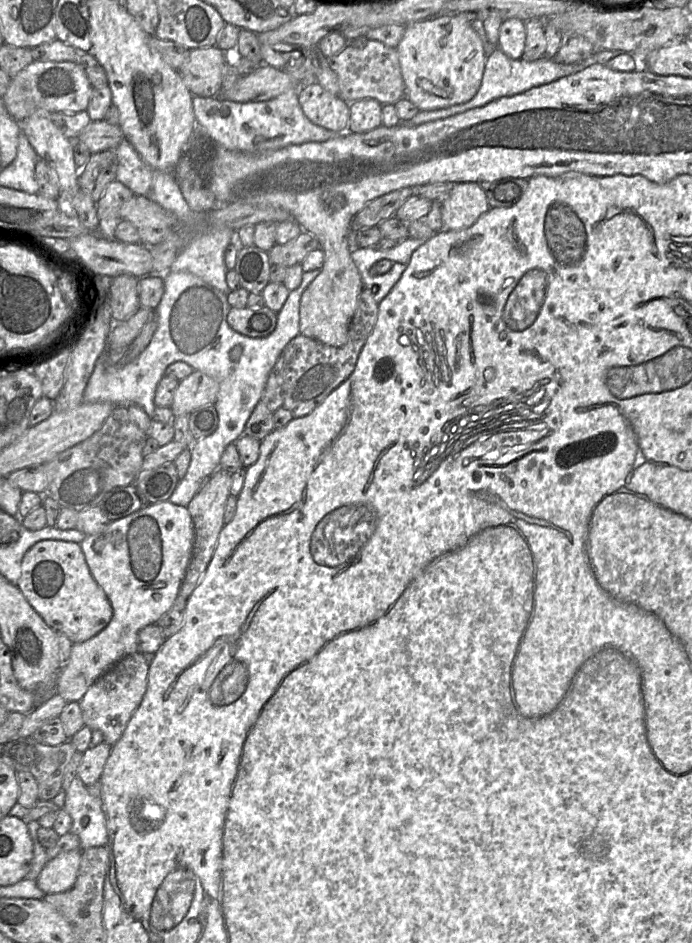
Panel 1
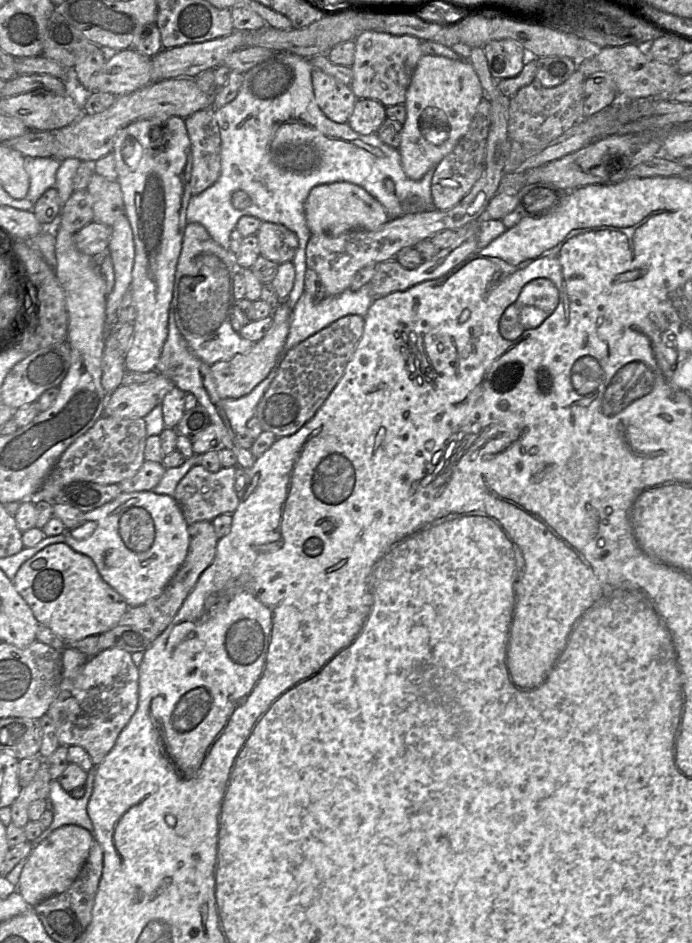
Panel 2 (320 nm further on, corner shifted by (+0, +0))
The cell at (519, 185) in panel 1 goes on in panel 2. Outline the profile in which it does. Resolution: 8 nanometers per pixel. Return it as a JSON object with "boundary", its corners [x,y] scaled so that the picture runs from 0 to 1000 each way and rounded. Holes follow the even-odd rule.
{"boundary":[[[776,193],[762,195],[747,204],[749,216],[744,223],[731,228],[725,233],[725,236],[733,243],[737,243],[747,239],[759,230],[782,230],[796,224],[806,215],[806,203],[802,201],[796,195],[786,193]]]}

